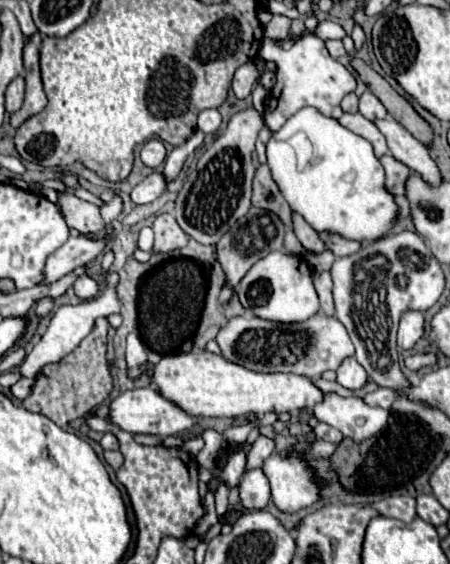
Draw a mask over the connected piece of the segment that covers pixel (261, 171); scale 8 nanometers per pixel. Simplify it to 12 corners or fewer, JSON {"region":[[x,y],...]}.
{"region":[[266,163],[256,169],[252,205],[274,211],[286,227],[292,211]]}

